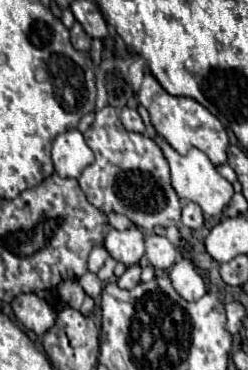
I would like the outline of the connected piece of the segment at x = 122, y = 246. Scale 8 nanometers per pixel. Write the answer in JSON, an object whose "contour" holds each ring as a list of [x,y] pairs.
{"contour":[[[136,227],[126,231],[112,229],[104,239],[104,247],[112,259],[122,261],[126,267],[130,267],[136,265],[144,255],[144,235]]]}

